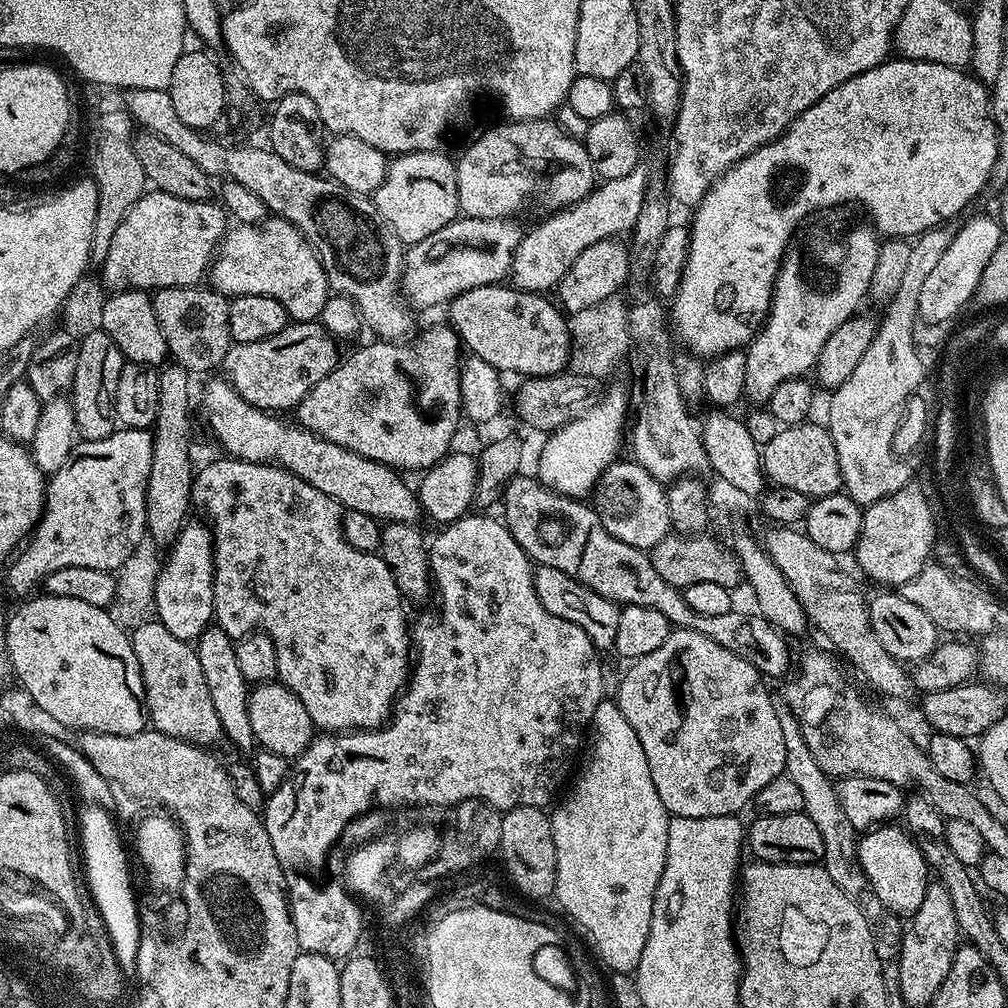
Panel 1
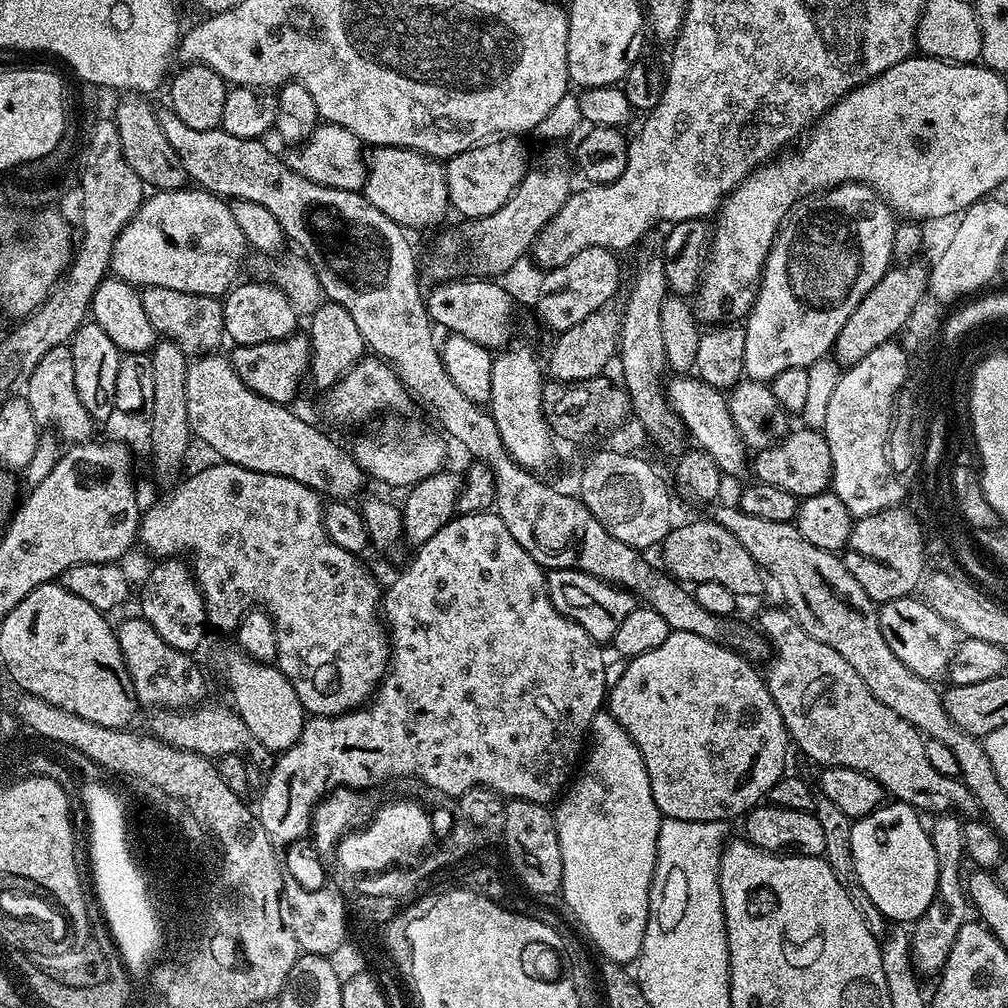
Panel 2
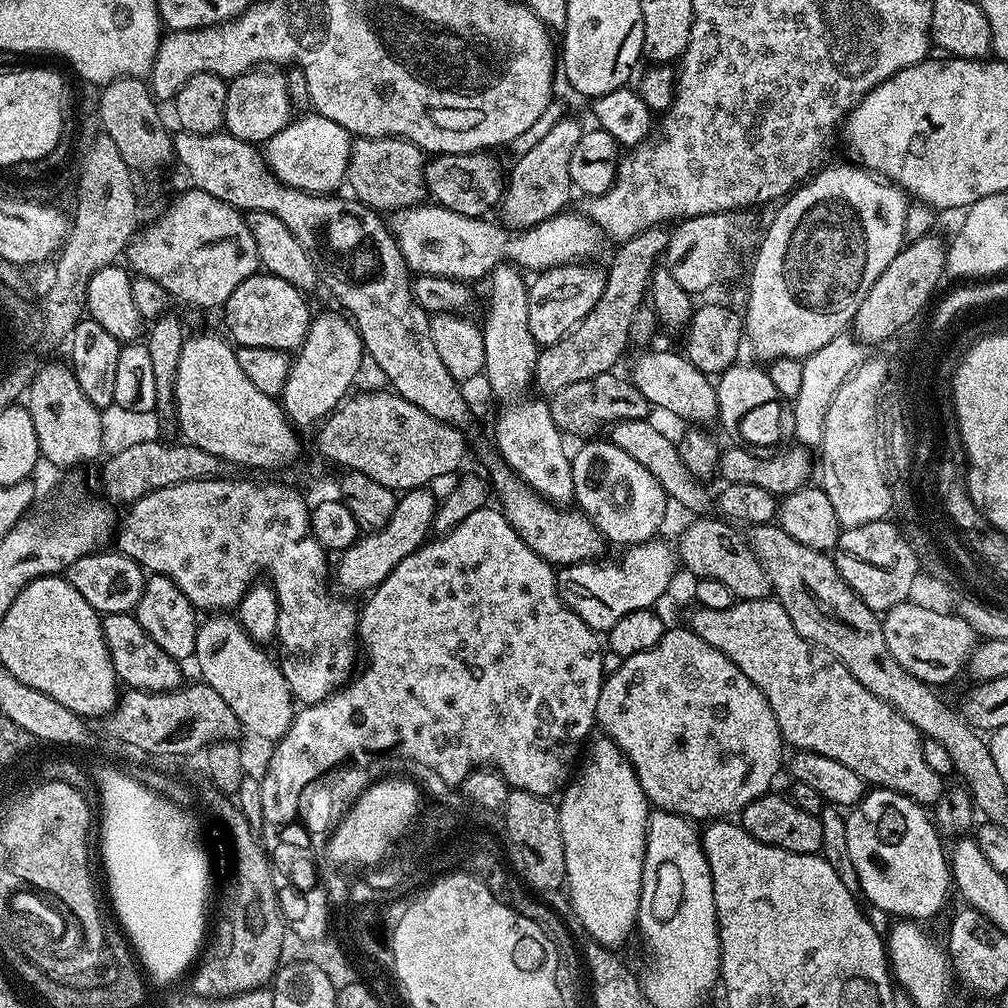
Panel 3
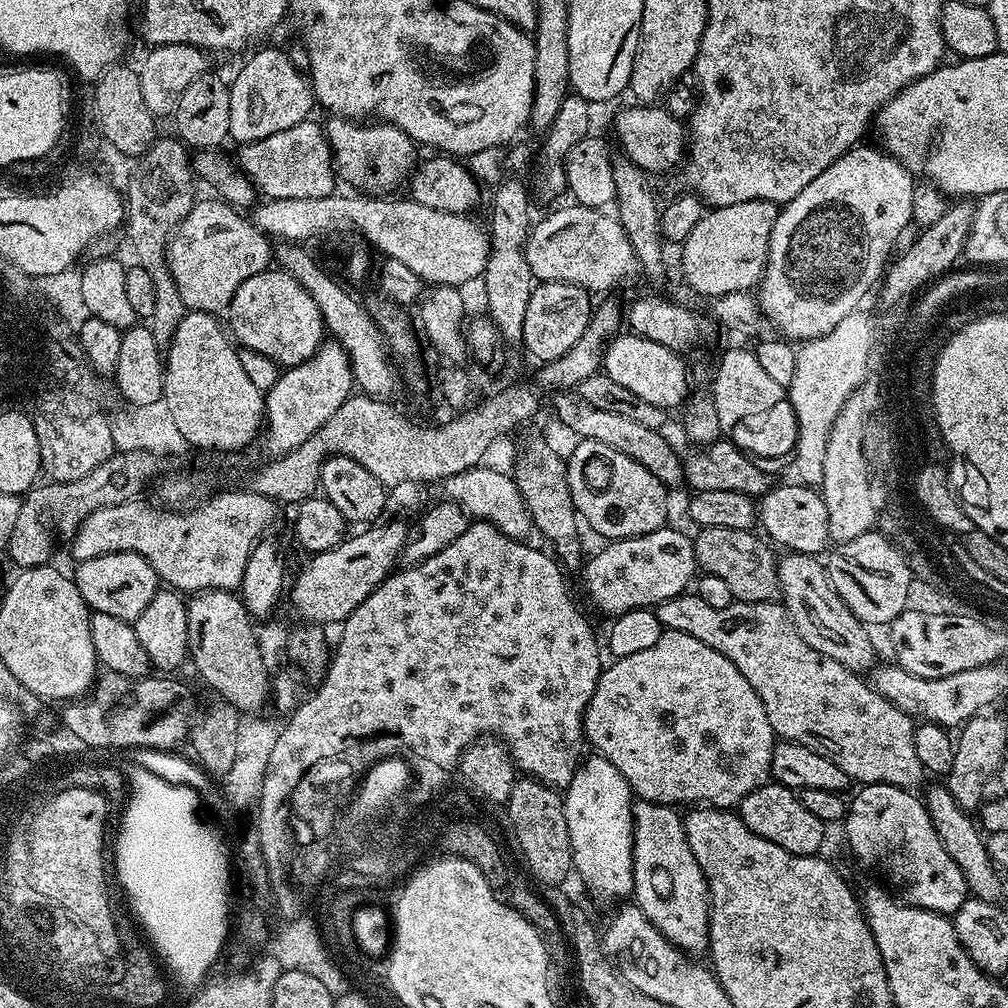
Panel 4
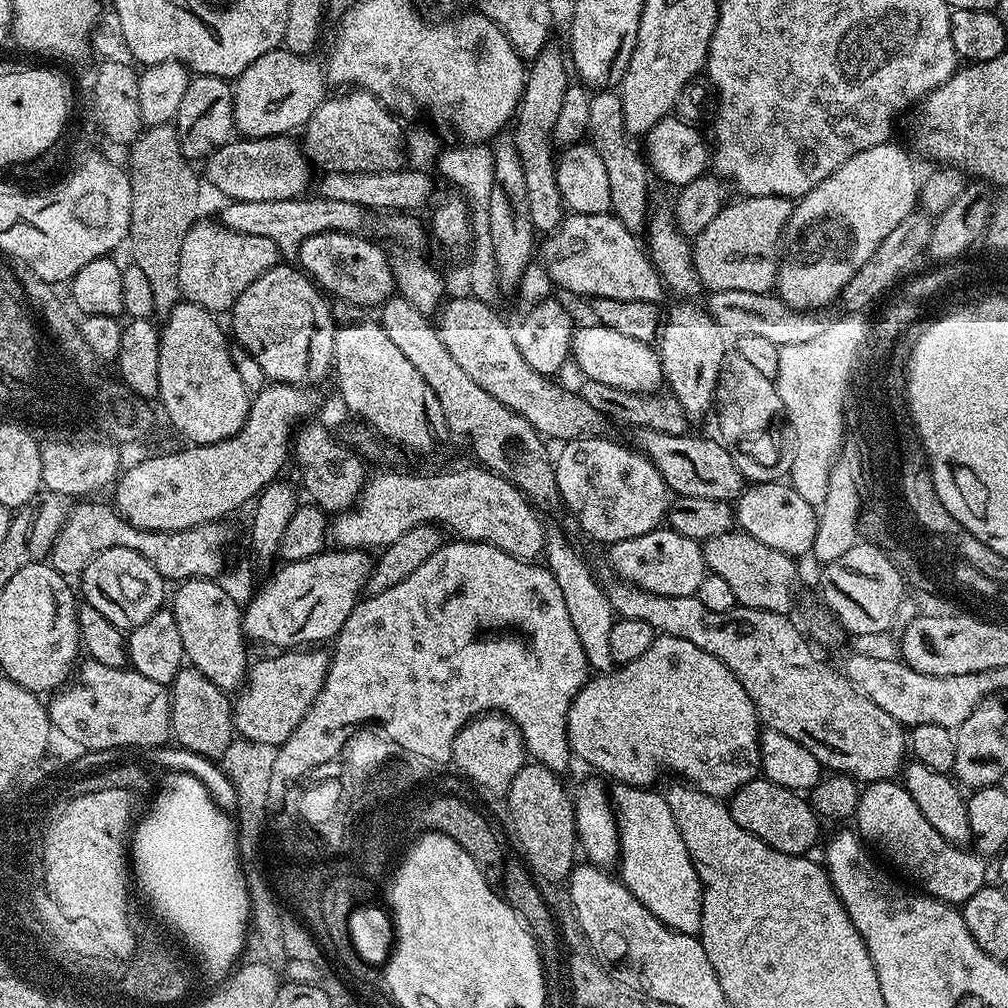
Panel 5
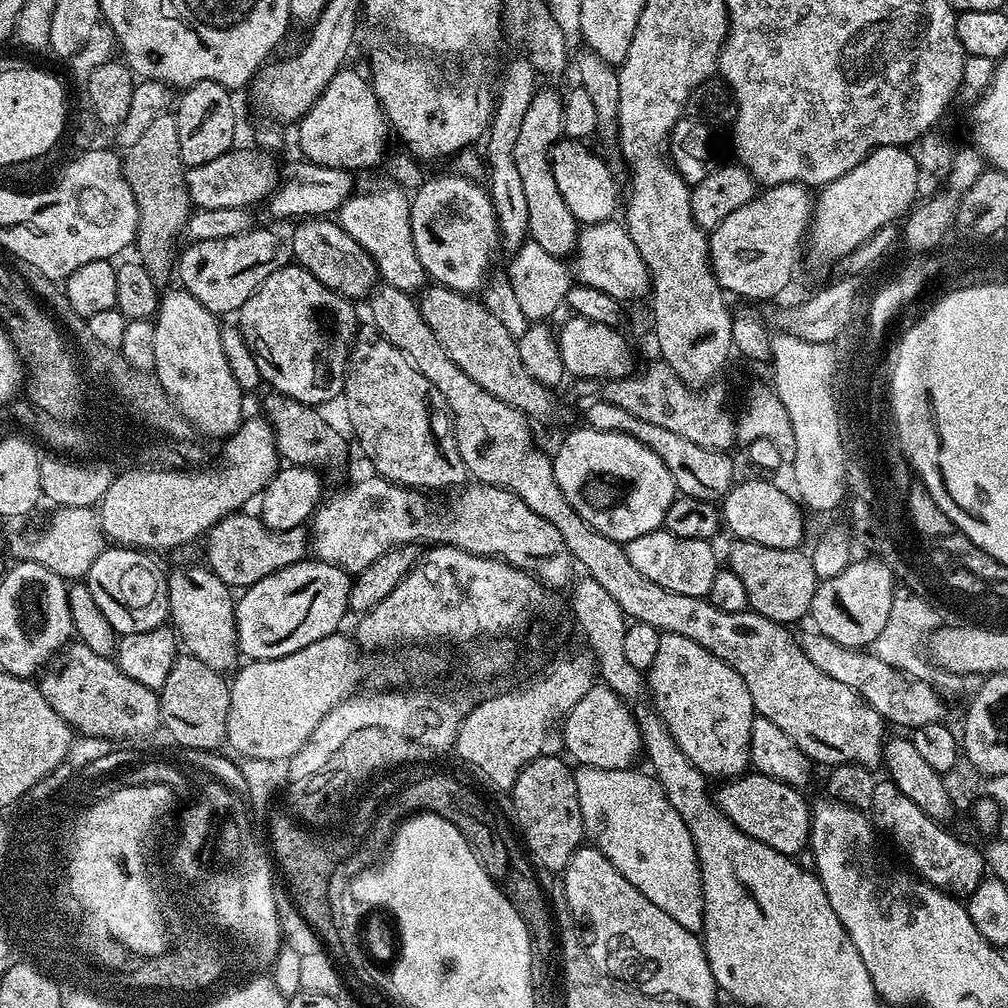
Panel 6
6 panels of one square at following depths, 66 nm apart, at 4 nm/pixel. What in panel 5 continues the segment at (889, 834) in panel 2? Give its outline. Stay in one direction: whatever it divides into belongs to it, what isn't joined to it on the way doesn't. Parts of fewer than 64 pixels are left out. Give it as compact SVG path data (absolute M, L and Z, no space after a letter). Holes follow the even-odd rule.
M876 780L871 781L860 794L854 815L857 833L867 842L874 843L902 870L910 877L914 878L923 888L923 891L936 900L953 906L962 906L970 897L985 887L987 859L975 850L954 845L942 838L922 815L922 810L914 803L914 798L910 797L904 786L897 781Z

